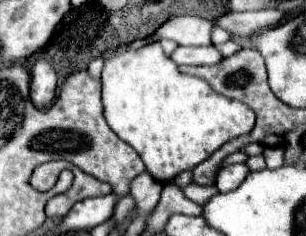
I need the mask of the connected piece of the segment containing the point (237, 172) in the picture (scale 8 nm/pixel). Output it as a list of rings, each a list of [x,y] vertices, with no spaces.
[[[245,163],[223,167],[223,169],[219,171],[219,175],[217,175],[215,185],[217,185],[217,189],[219,189],[221,193],[233,191],[233,189],[237,189],[237,187],[243,183],[243,179],[247,177],[247,173],[249,173],[249,169],[245,167]]]

